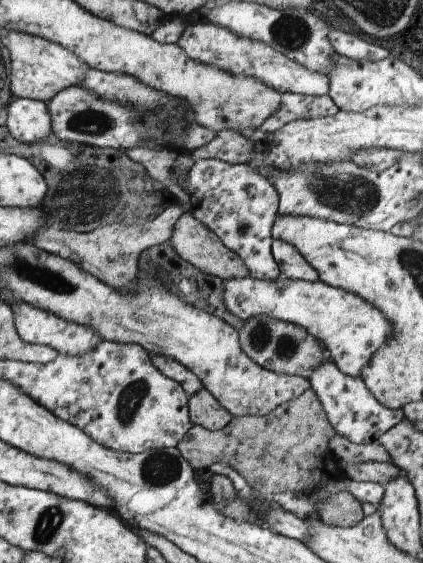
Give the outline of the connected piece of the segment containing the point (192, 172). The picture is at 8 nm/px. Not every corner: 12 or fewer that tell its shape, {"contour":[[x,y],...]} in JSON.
{"contour":[[200,159],[190,212],[274,280],[279,194],[248,163]]}

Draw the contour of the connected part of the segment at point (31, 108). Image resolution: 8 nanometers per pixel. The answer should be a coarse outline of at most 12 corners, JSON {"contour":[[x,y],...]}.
{"contour":[[14,98],[6,126],[35,144],[53,132],[44,101]]}

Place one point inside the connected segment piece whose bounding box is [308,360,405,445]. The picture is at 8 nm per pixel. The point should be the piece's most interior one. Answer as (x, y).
(351, 408)

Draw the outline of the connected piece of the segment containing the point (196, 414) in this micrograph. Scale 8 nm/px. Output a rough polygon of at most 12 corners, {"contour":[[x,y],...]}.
{"contour":[[204,387],[187,400],[194,426],[224,428],[233,416]]}

